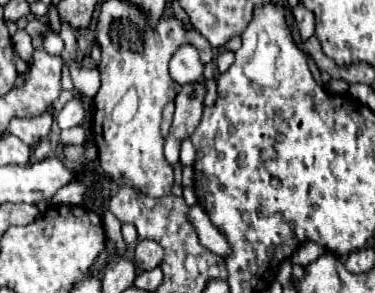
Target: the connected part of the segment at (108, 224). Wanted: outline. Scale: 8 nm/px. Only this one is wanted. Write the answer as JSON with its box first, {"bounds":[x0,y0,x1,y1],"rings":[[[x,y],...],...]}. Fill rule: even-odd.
{"bounds":[102,208,126,256],"rings":[[[106,208],[102,210],[102,220],[107,233],[107,237],[110,238],[116,244],[116,251],[118,256],[123,256],[126,251],[126,243],[123,240],[121,234],[121,223],[119,220]]]}

